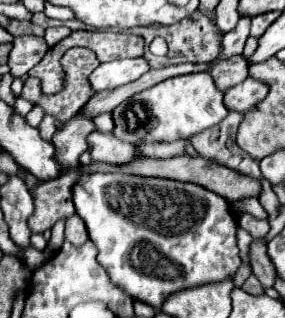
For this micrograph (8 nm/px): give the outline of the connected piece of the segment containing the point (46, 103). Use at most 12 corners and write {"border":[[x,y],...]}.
{"border":[[84,47],[68,49],[66,87],[44,95],[28,77],[22,97],[68,121],[94,95],[88,75],[100,65]]}

